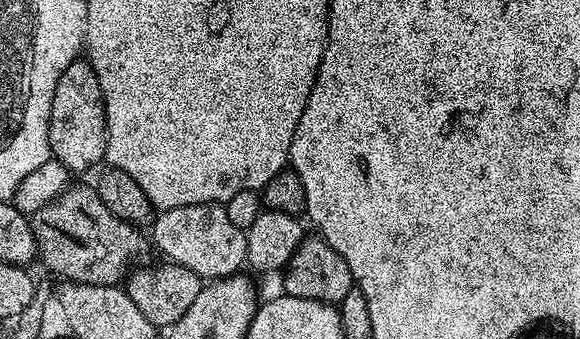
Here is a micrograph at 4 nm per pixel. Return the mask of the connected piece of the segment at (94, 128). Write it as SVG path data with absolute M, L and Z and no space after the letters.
M79 59L70 64L60 75L56 83L56 91L52 95L52 111L50 112L50 126L48 139L53 160L64 163L66 169L75 174L93 167L97 161L101 162L106 156L106 108L100 91L100 79L96 79L96 71L90 66L89 60Z

